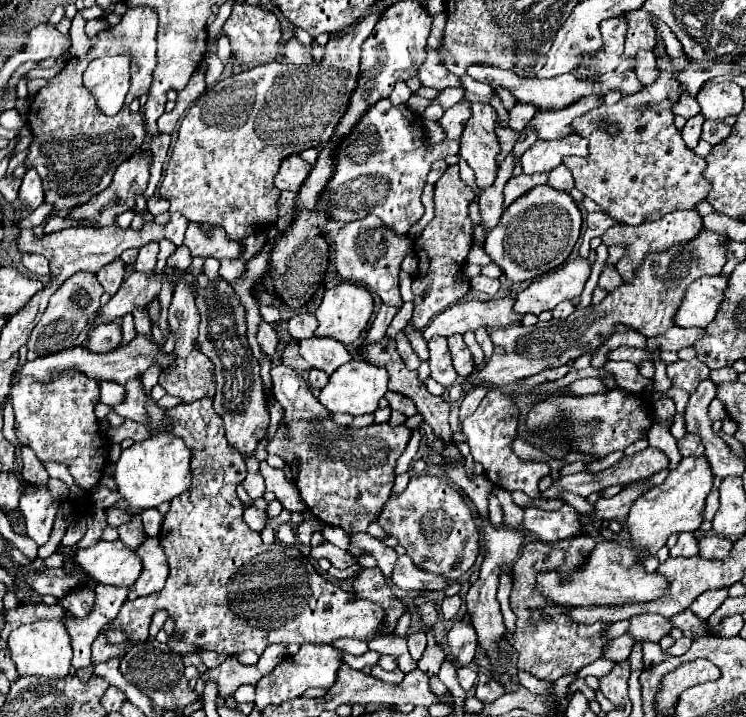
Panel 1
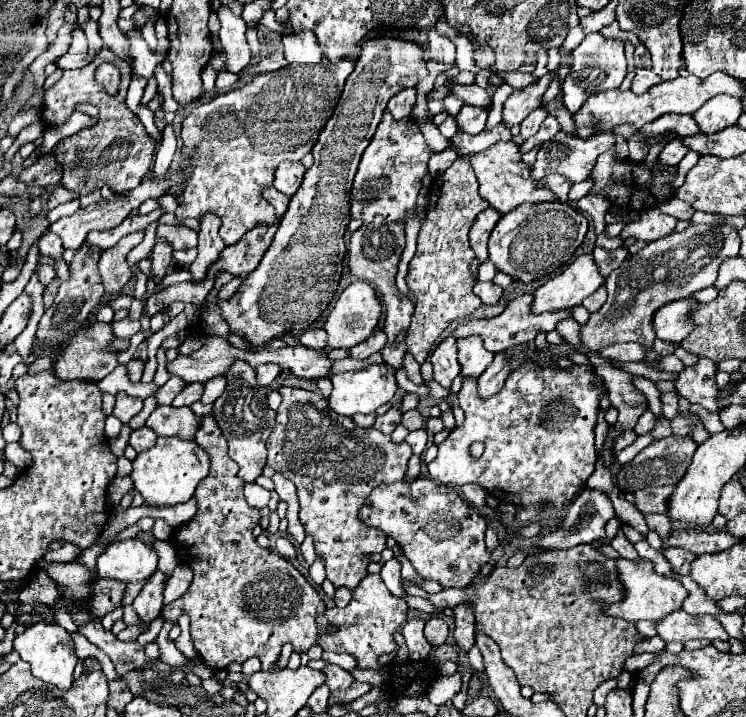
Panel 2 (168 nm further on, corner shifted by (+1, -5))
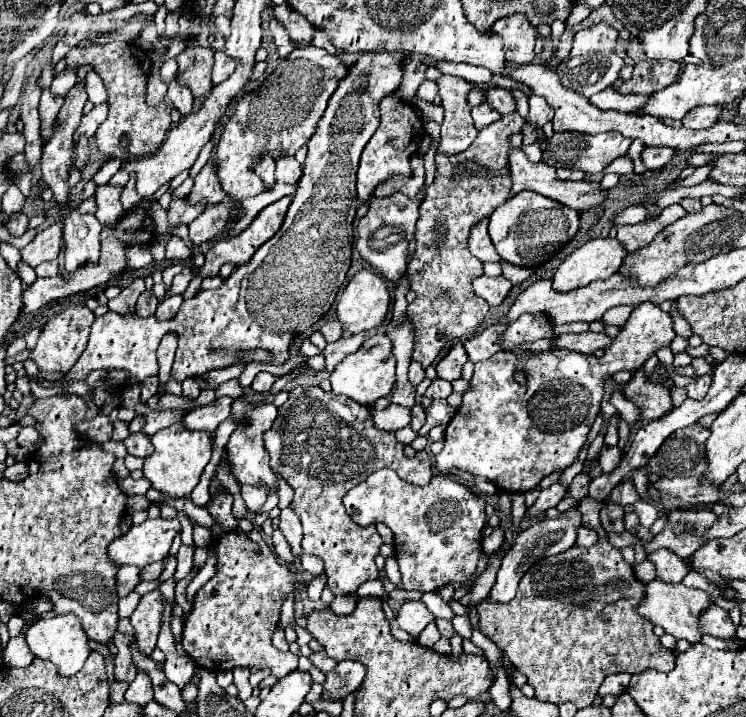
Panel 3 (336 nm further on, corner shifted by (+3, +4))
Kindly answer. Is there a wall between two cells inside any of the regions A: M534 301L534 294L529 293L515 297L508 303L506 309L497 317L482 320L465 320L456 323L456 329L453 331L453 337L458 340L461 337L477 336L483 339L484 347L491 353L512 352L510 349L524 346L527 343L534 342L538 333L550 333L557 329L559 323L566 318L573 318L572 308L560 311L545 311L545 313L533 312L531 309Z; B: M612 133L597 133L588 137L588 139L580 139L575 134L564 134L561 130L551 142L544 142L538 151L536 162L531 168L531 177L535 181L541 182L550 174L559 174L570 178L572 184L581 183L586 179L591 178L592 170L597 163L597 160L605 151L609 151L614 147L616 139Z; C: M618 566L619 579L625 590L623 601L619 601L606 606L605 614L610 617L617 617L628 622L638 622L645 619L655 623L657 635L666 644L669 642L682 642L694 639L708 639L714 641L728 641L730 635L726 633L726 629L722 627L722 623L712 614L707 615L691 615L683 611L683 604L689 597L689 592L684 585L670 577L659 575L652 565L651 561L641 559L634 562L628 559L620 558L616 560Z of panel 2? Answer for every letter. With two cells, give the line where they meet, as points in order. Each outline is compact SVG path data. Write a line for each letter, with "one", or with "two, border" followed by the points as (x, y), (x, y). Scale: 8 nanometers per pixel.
A: one
B: one
C: two, border (682, 610), (674, 610), (655, 624)

